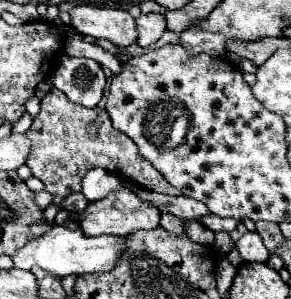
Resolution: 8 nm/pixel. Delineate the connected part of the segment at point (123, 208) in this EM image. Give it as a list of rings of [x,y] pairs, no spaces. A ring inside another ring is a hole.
[[[121,187],[115,193],[109,193],[105,199],[101,201],[93,201],[87,205],[87,209],[81,213],[81,229],[85,235],[131,235],[131,231],[137,229],[155,229],[159,225],[159,211],[153,203],[147,203],[143,199],[139,199],[139,195],[135,195],[131,189]]]

